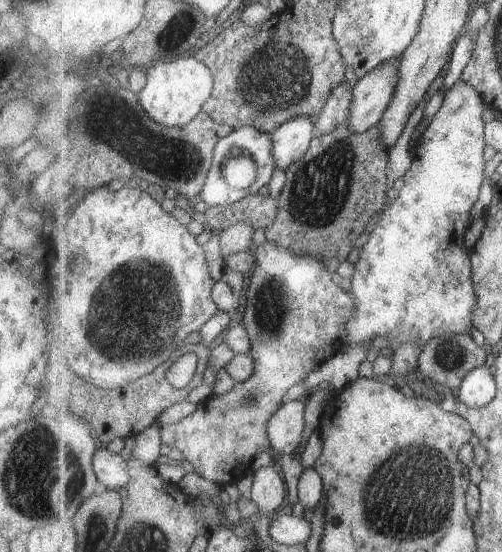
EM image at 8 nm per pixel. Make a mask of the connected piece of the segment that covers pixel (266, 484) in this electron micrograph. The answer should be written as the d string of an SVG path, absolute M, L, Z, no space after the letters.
M277 466L261 468L253 476L251 498L257 514L271 516L288 497L288 489L282 472Z

